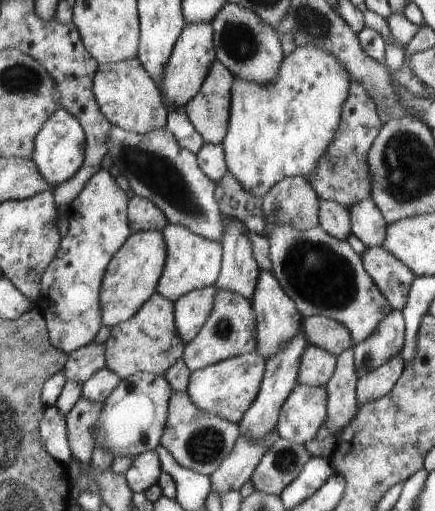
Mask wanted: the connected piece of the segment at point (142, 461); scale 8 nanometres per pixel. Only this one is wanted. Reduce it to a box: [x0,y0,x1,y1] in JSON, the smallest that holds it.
[125,451,162,494]

